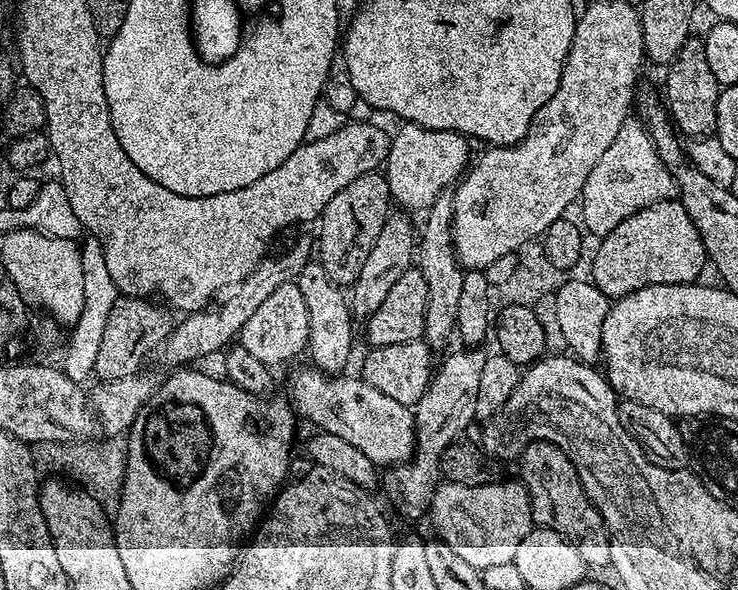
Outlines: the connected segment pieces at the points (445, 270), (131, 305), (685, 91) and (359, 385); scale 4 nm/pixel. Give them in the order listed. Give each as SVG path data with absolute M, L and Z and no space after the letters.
M441 192L431 208L427 209L426 216L428 221L424 224L424 233L418 236L418 267L428 283L423 339L435 346L446 343L448 335L452 336L456 332L455 314L465 273L460 261L456 259L456 249L452 246L452 192Z
M124 296L114 302L113 309L106 319L102 342L99 343L94 371L101 381L122 379L133 375L144 355L151 350L156 336L157 341L163 342L172 333L174 319L172 320L171 314L173 313L163 303L160 303L161 305L152 303L160 302L153 302L151 299L139 296Z
M688 39L682 46L682 50L678 50L671 64L667 65L666 72L668 77L664 80L663 95L666 97L666 107L673 125L685 137L686 135L692 136L691 138L711 137L716 131L718 94L722 86L716 81L714 73L710 71L710 66L706 62L703 39Z
M307 366L292 380L291 403L301 417L317 424L320 432L329 432L362 450L377 466L403 465L412 459L416 443L416 413L409 405L394 402L382 390L356 380L349 374L325 374Z

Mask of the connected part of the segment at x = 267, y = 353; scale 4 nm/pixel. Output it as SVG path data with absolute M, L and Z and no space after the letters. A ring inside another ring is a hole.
M281 279L265 301L262 302L240 330L238 344L254 354L259 362L267 366L292 360L308 347L308 315L302 290L298 290L295 279Z

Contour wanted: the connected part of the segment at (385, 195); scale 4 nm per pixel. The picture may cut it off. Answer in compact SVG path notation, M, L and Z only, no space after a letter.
M379 171L367 172L354 178L350 186L338 190L338 194L330 198L319 221L318 263L324 267L326 274L330 274L335 284L350 286L362 274L362 266L390 215L388 204L390 205L388 177Z

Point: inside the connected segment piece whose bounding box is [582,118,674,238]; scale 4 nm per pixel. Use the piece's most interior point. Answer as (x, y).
(629, 176)

